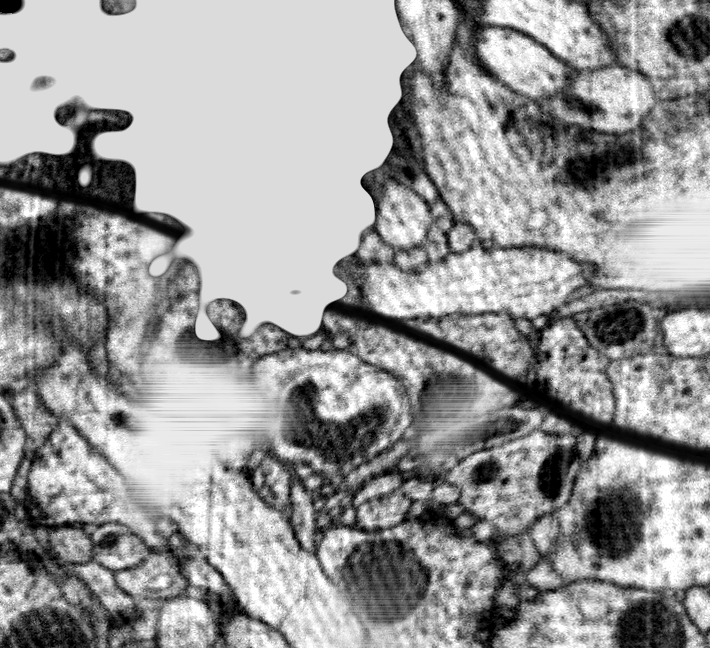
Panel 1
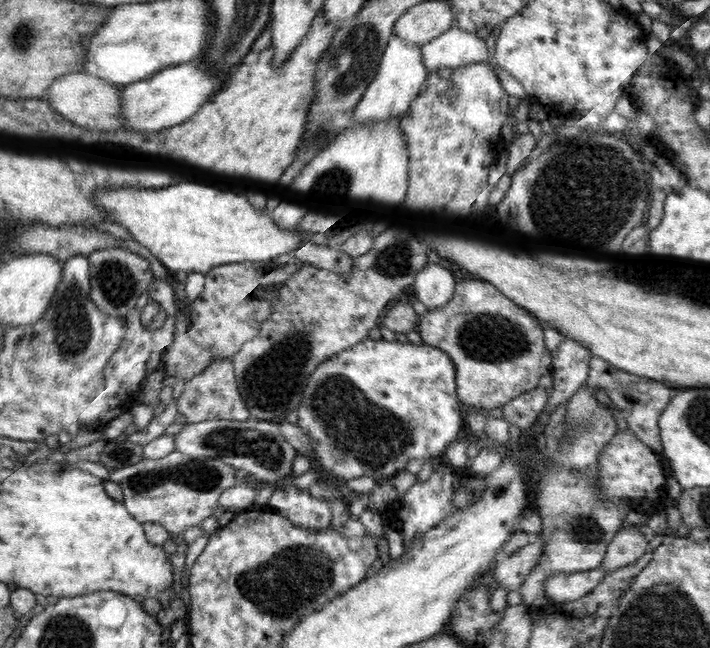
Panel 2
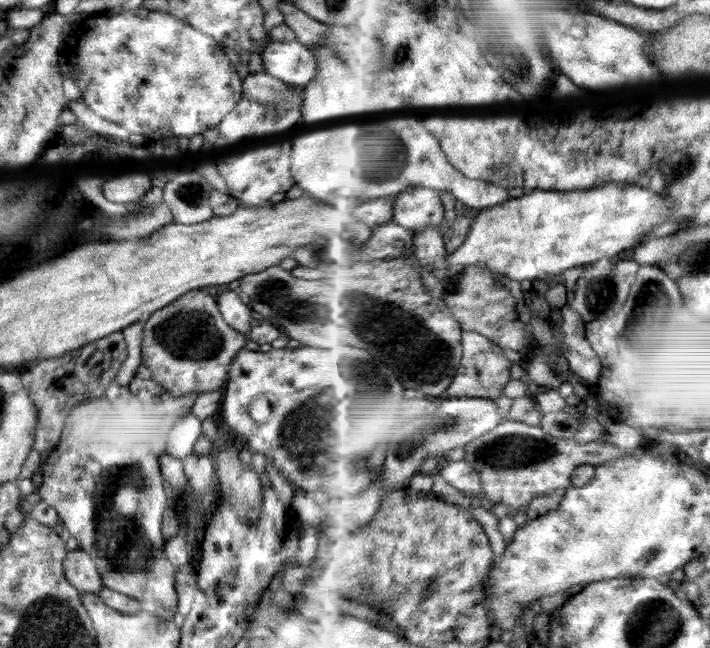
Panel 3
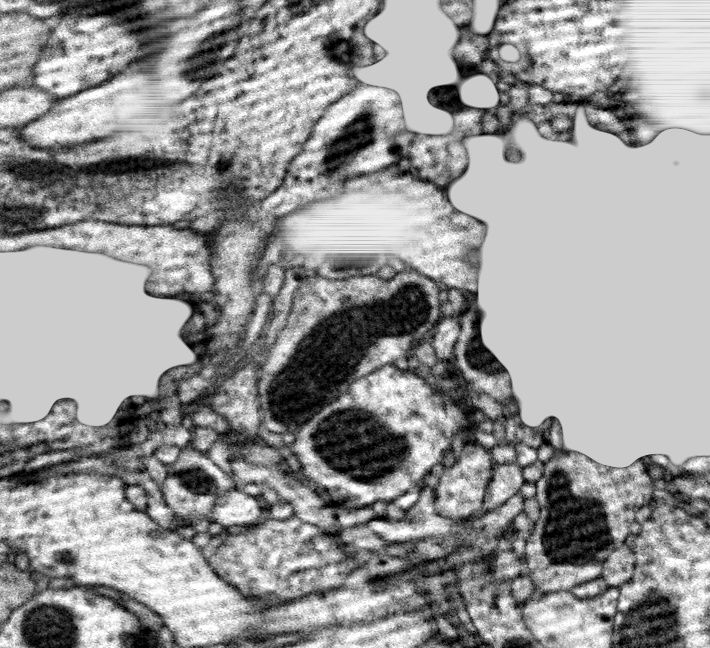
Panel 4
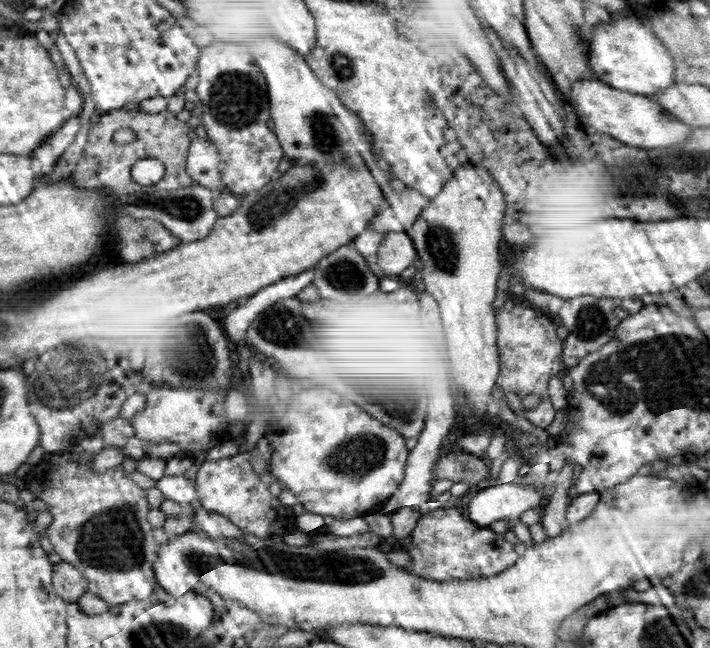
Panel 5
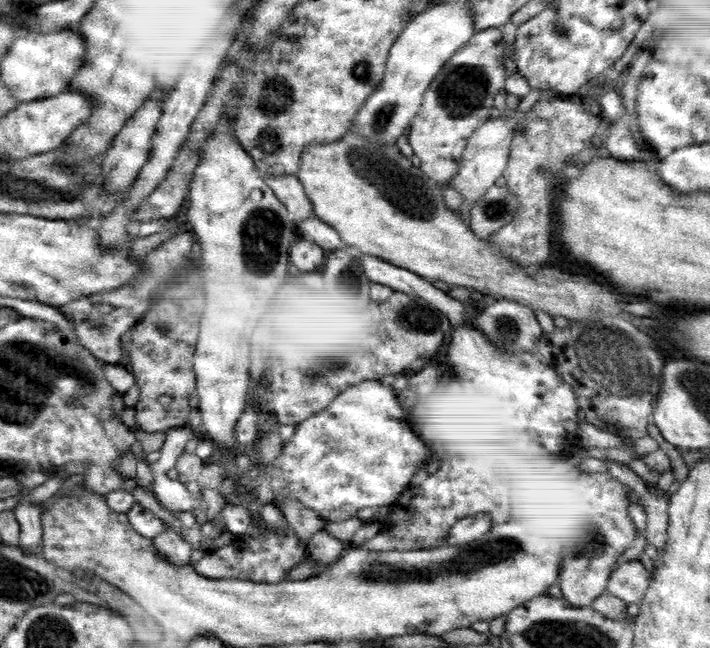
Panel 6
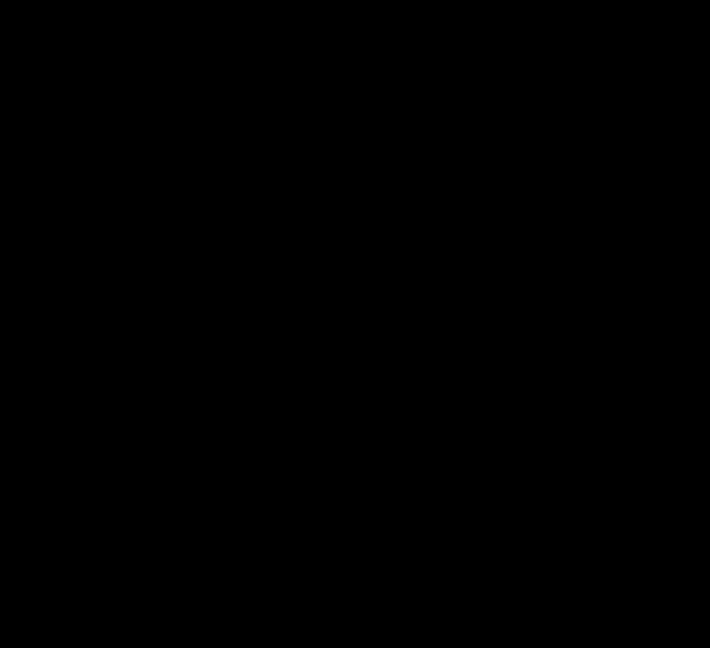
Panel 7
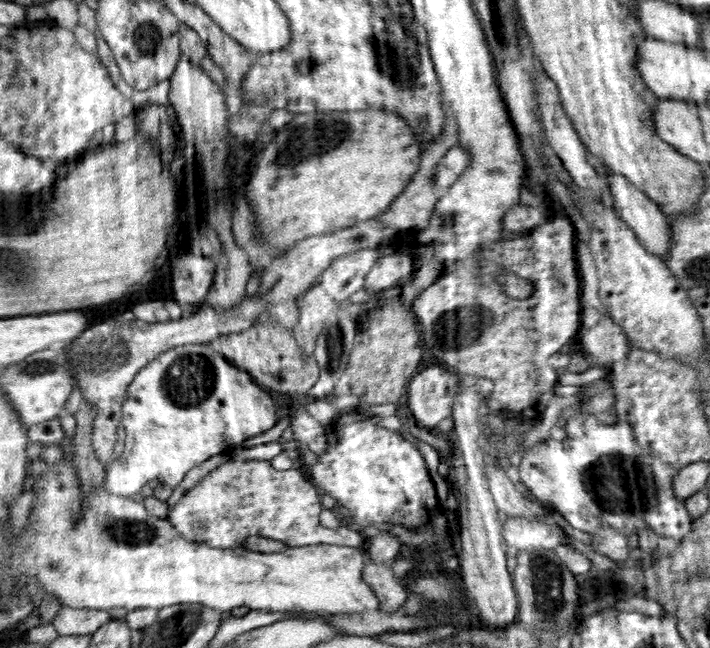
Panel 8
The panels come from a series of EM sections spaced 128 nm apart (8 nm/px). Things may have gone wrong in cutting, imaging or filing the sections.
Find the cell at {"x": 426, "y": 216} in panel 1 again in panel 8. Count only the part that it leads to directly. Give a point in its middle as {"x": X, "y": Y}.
{"x": 394, "y": 266}

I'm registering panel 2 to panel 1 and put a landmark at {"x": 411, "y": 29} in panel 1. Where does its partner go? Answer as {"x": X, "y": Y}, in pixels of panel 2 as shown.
{"x": 298, "y": 56}

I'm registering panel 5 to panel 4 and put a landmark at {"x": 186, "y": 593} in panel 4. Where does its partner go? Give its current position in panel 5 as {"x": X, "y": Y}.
{"x": 536, "y": 594}

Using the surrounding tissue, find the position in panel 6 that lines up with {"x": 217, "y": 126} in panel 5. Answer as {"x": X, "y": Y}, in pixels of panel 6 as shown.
{"x": 476, "y": 119}

